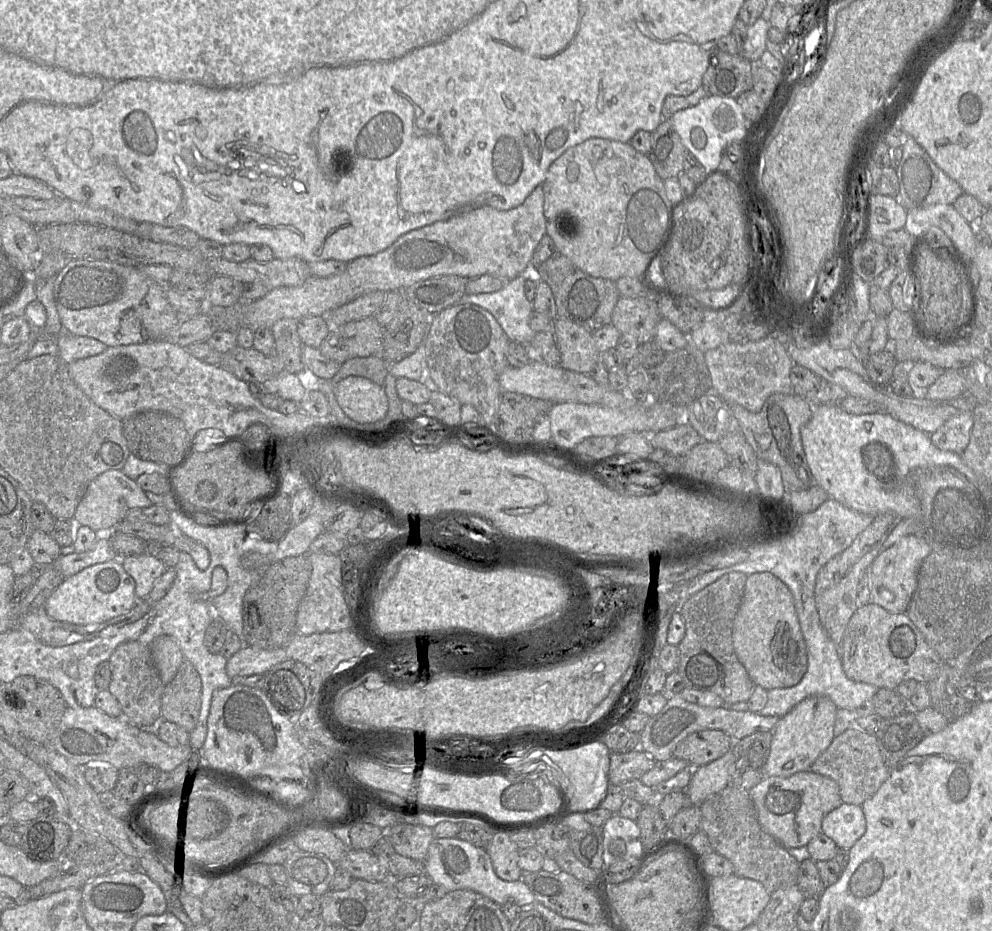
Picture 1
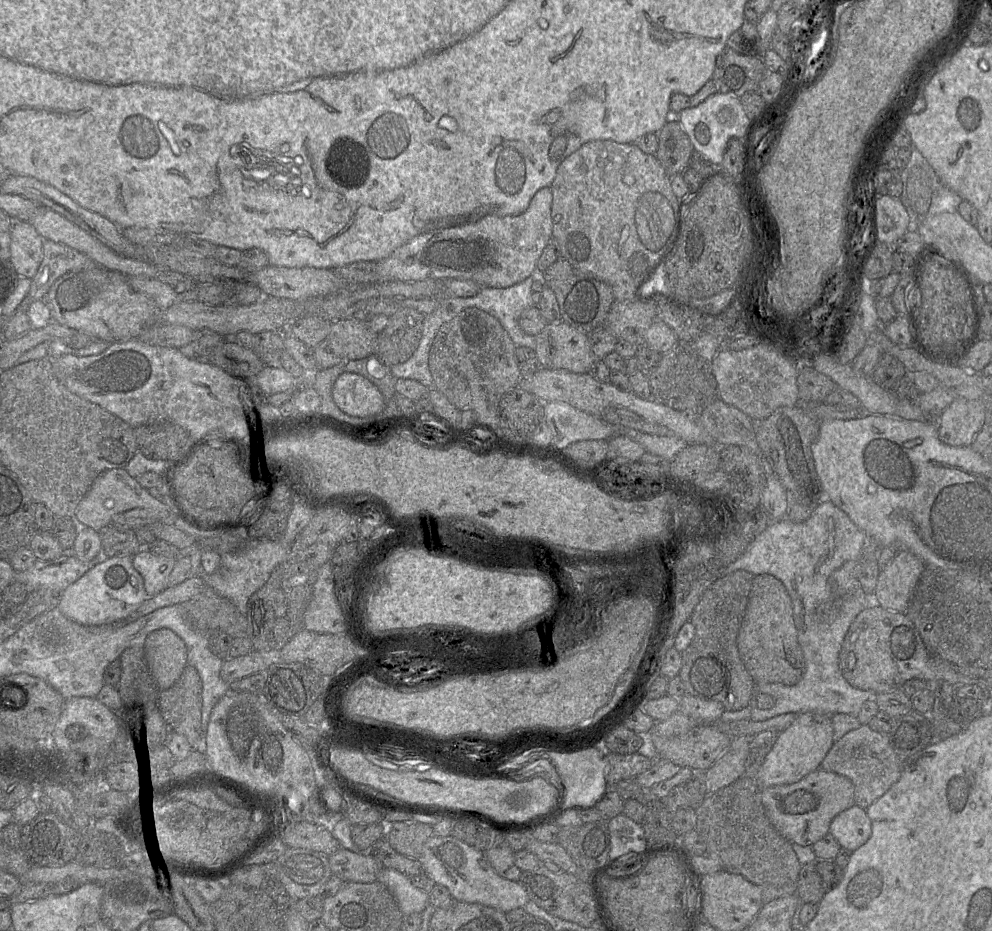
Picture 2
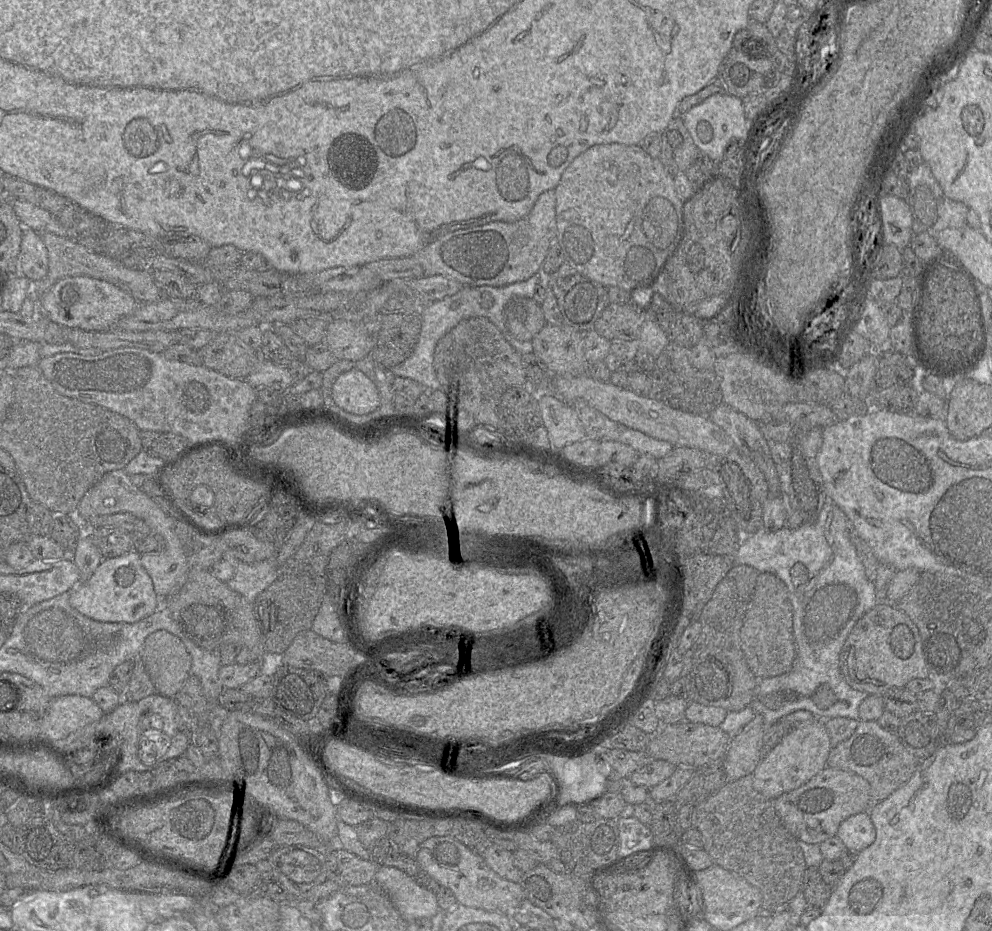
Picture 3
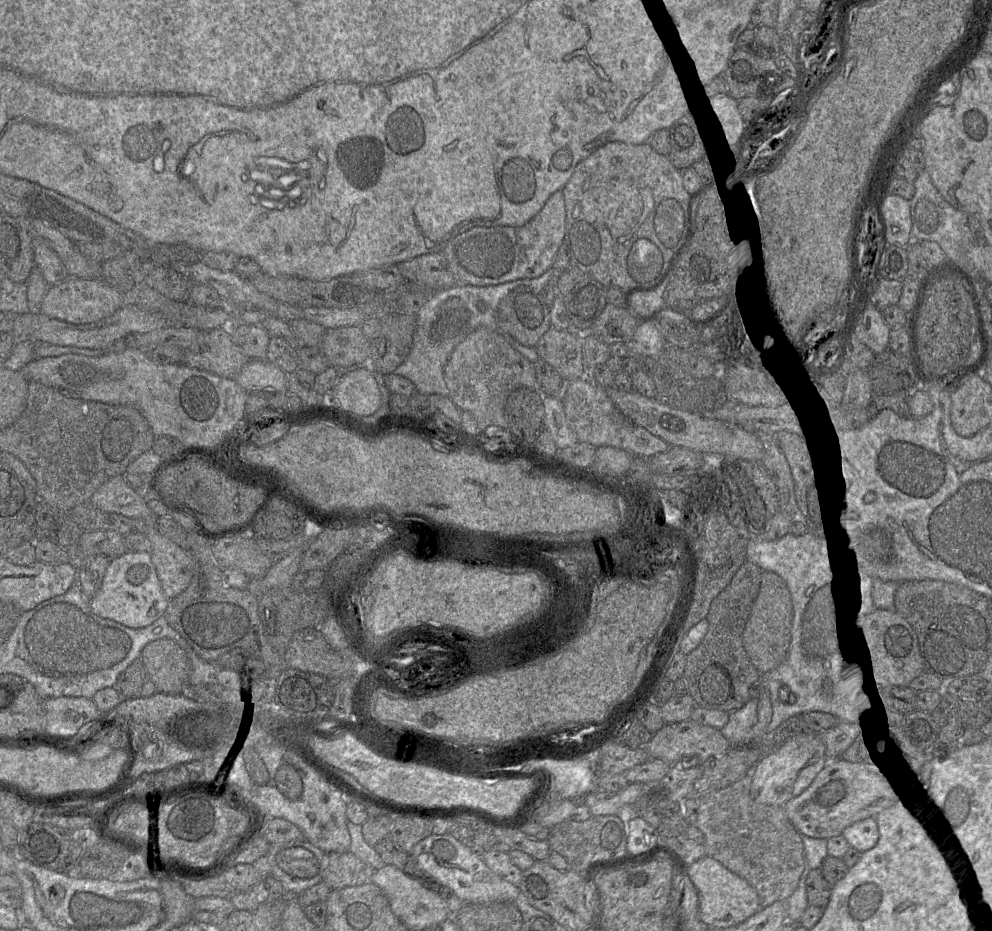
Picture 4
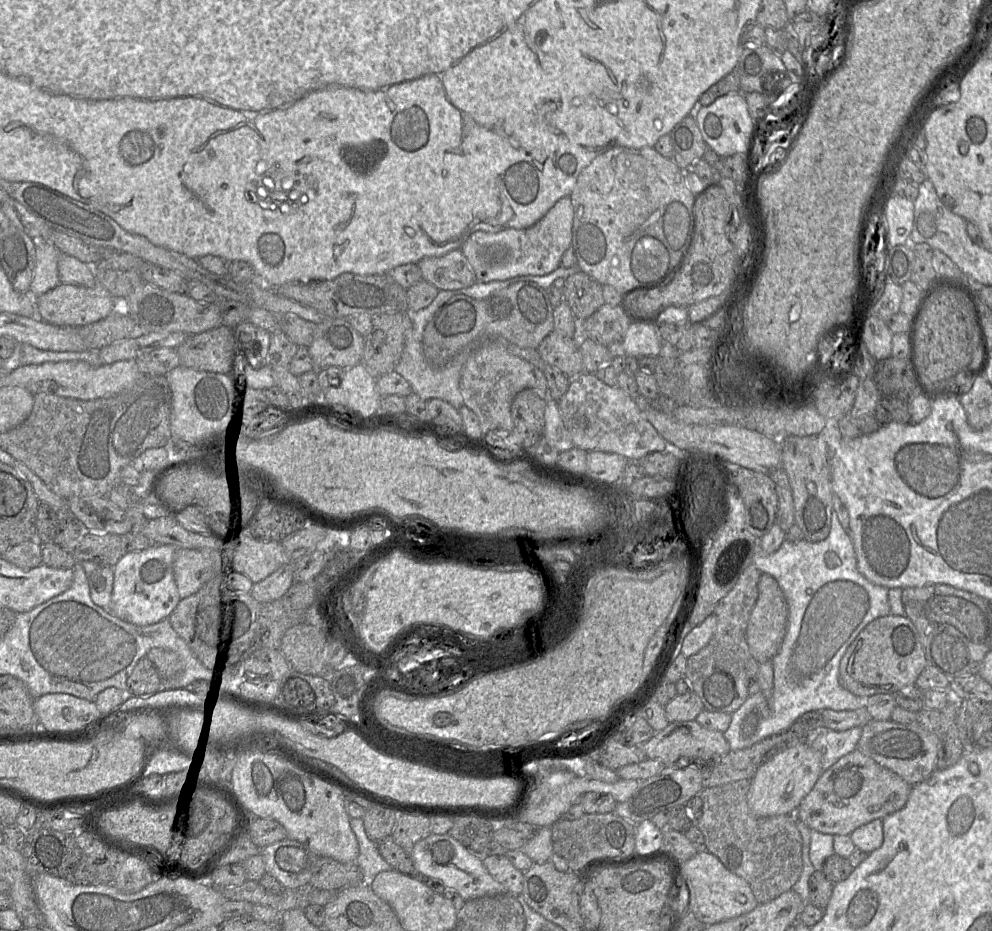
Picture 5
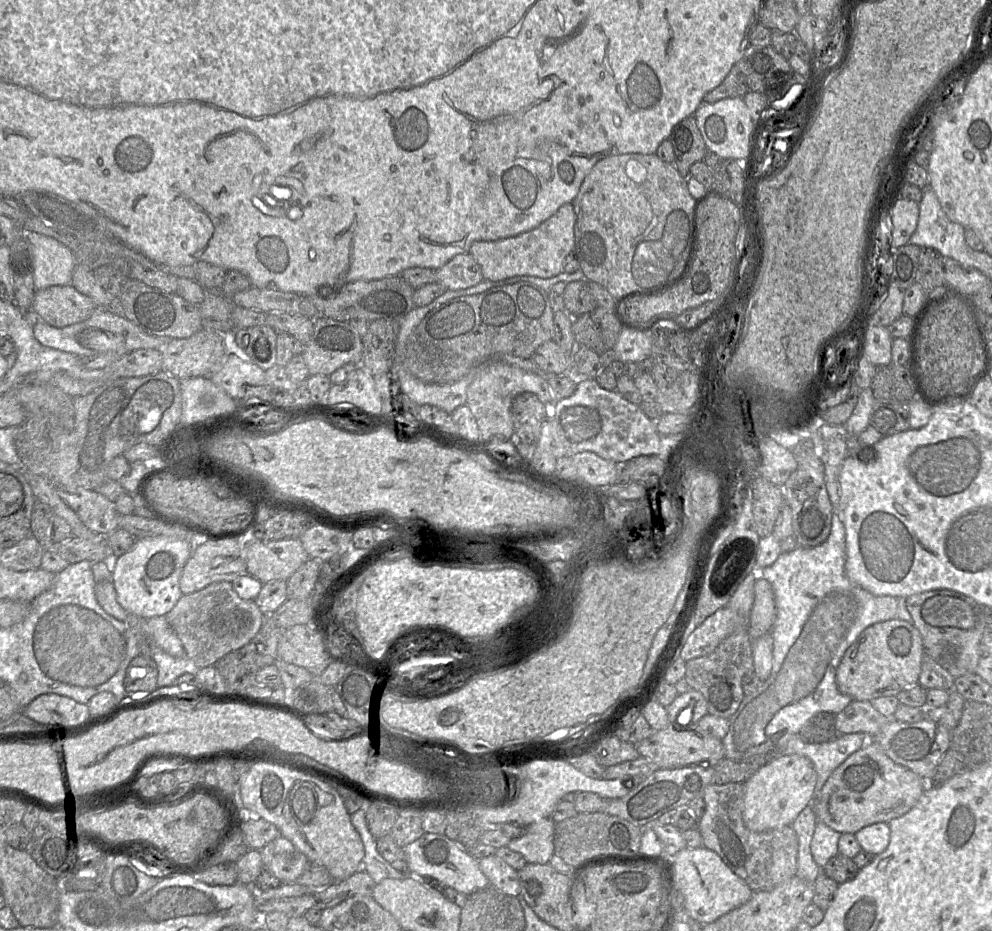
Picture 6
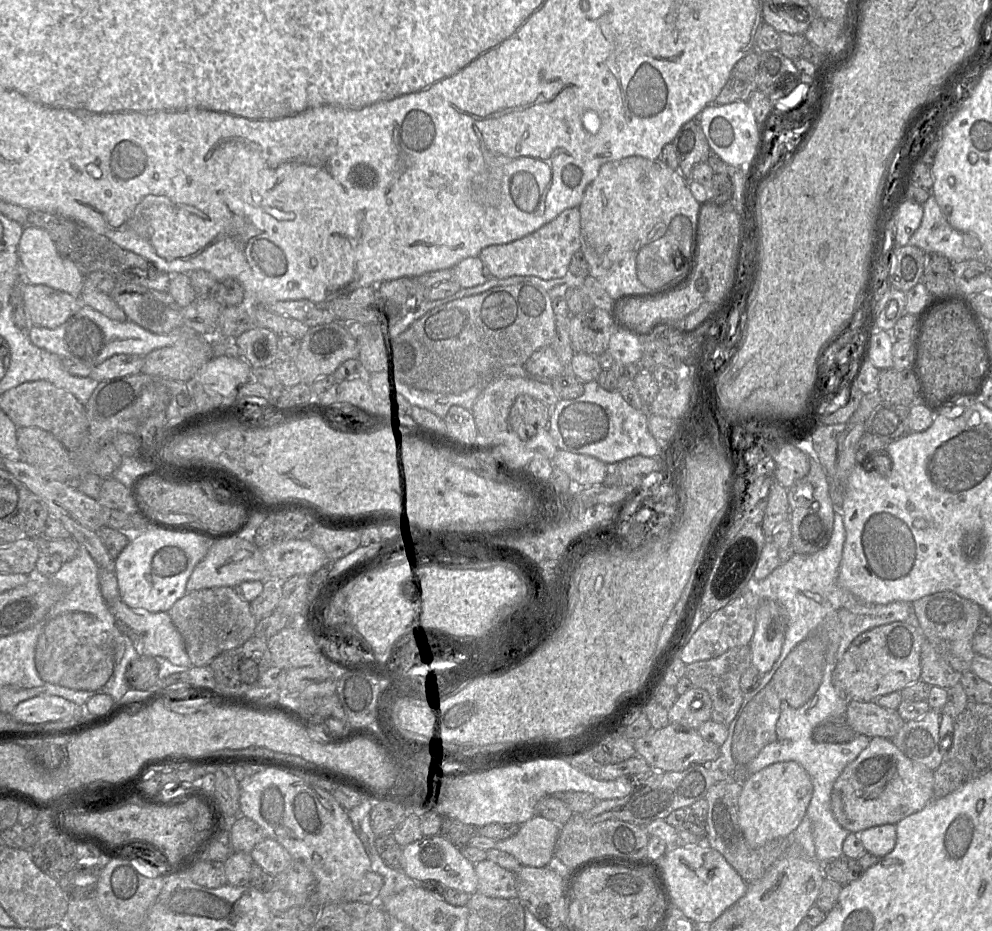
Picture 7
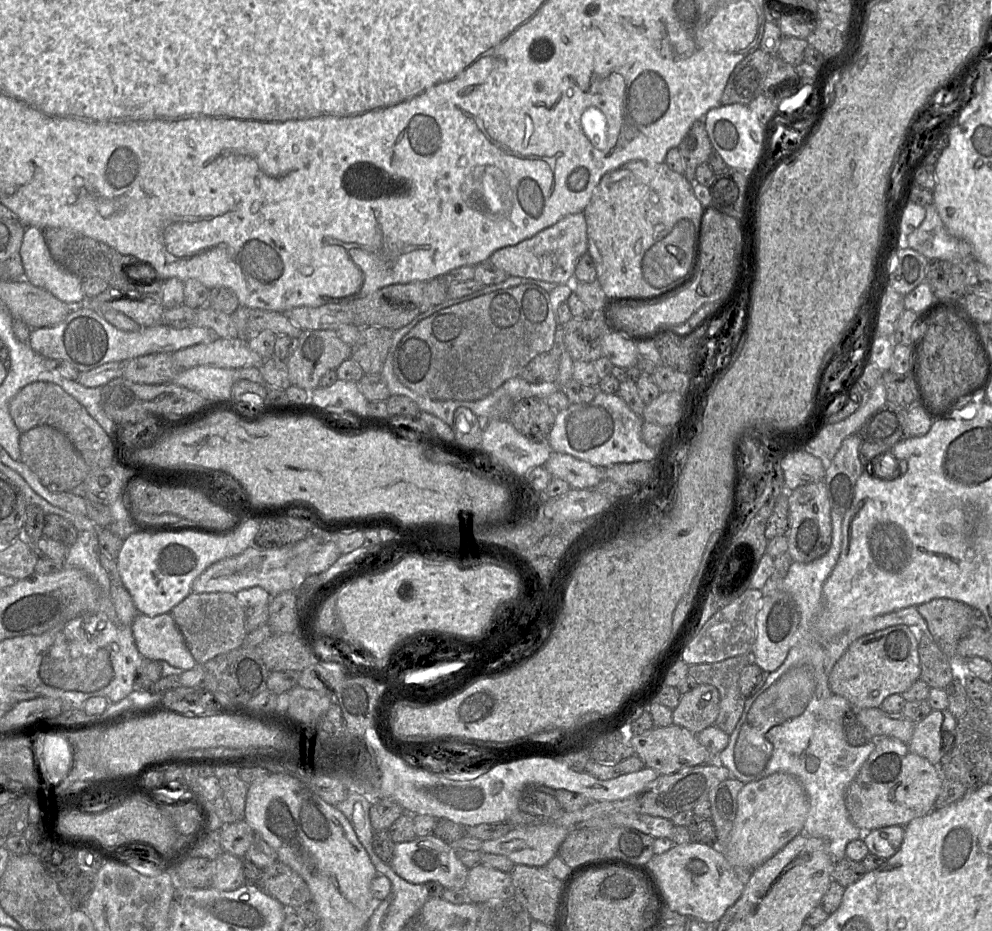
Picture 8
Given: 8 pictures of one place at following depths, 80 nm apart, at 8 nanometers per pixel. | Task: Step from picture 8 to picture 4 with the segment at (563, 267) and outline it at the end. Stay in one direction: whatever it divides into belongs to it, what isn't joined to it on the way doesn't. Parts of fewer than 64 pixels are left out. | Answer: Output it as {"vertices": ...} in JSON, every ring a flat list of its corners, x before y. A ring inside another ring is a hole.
{"vertices":[[563,192,553,193,542,209,522,226,474,226,458,234,441,251,458,284,497,285,517,279,532,279,552,267,565,237]]}

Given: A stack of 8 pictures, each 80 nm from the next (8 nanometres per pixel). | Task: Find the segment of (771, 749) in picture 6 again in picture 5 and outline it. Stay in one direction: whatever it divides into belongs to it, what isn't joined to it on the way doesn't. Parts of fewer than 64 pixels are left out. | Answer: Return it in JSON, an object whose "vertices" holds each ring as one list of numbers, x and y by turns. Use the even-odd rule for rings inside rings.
{"vertices":[[837,512,831,513,829,535,822,541,798,542,784,540,771,554,764,553,757,542,753,565,761,573,770,574,778,582,788,606,787,631,778,653,772,659,774,686,773,695,767,699,760,691,750,695,742,706,731,714,729,728,723,733,731,751,749,748,761,740,787,730,797,718,809,711,856,710,866,707,868,697,859,697,845,689,839,681,840,661,861,630,876,618,889,615,888,590,867,580,857,569,853,541,842,527],[853,727,845,731,826,729,805,741,821,754,822,770,825,771,857,748,861,734,862,727]]}

